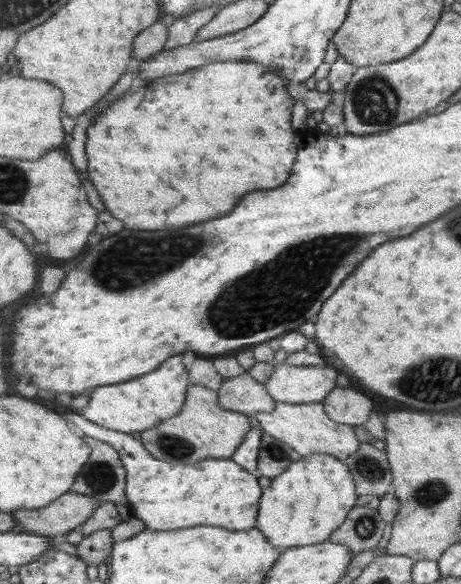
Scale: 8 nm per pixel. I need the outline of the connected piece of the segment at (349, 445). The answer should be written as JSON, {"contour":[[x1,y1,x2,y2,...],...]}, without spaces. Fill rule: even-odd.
{"contour":[[276,402,274,412,259,412,254,417,264,432,289,444,303,457,310,457,312,454,328,454,343,459,358,450,358,441,356,441,352,426,336,423,330,419,323,402,304,404]]}

